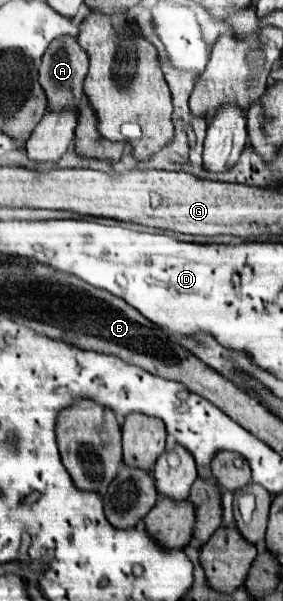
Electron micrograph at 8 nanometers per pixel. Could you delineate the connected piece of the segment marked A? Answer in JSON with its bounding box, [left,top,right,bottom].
[40,36,88,110]

